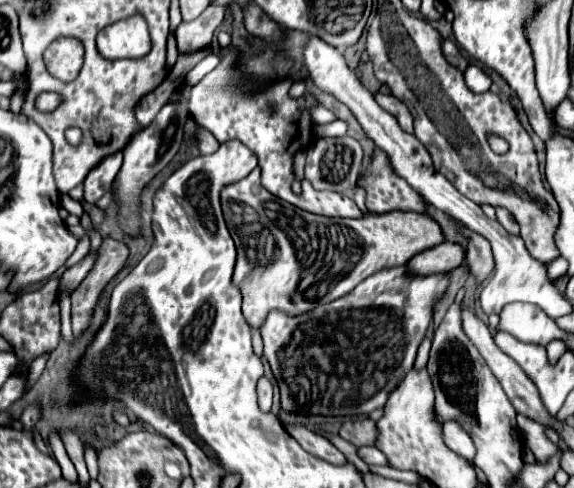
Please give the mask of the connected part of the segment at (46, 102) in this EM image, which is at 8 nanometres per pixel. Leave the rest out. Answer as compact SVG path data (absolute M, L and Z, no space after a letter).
M44 92L44 94L38 96L36 106L38 106L38 110L42 110L42 112L52 112L52 110L56 108L56 102L60 102L60 96L58 96L58 94Z

